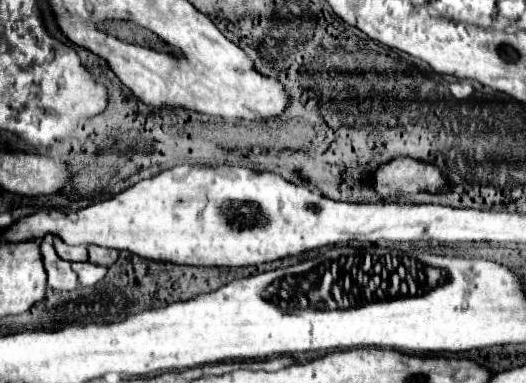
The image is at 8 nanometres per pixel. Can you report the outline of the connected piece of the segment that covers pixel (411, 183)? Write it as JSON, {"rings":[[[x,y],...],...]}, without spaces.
{"rings":[[[398,157],[392,165],[386,165],[376,173],[376,191],[382,197],[396,193],[418,193],[422,189],[440,193],[448,189],[448,181],[436,167],[424,167],[424,163],[408,157]]]}

